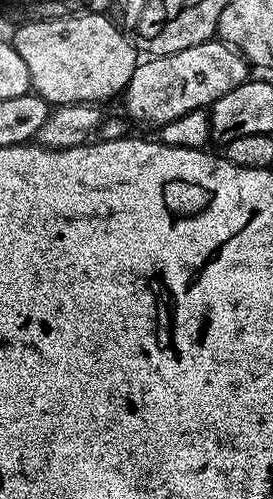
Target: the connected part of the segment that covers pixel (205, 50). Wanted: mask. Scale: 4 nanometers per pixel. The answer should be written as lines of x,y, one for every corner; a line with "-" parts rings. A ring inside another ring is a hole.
217,38
203,42
199,46
187,46
187,50
179,50
175,54
149,56
142,59
131,74
131,82
123,93
123,101
125,100
123,112
134,125
150,124
153,130
160,130
167,122
175,122
175,118
191,114
191,110
208,109
219,98
223,98
223,94
231,94
235,86
244,84
250,76
251,68
245,57
229,45
222,44

